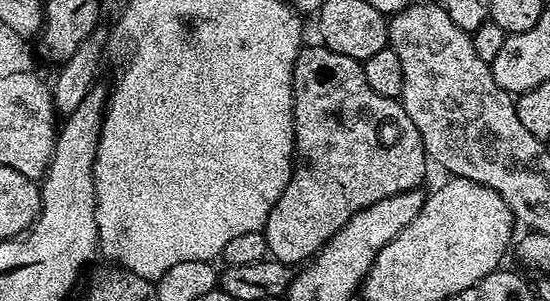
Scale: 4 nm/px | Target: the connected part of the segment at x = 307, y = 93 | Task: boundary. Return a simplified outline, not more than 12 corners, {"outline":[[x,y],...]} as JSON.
{"outline":[[306,45],[264,228],[296,267],[418,189],[425,145],[361,63]]}

